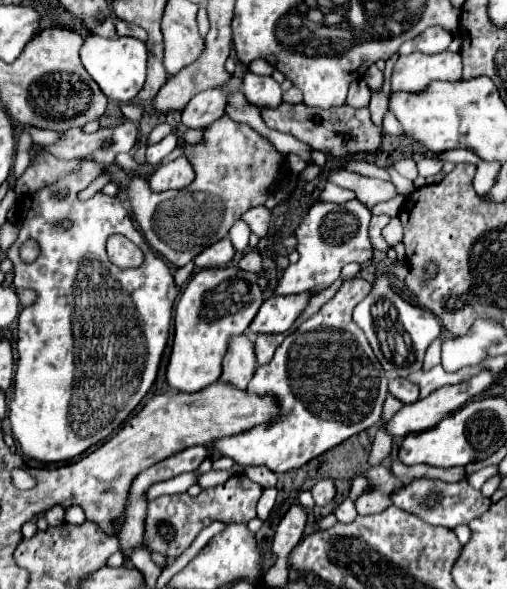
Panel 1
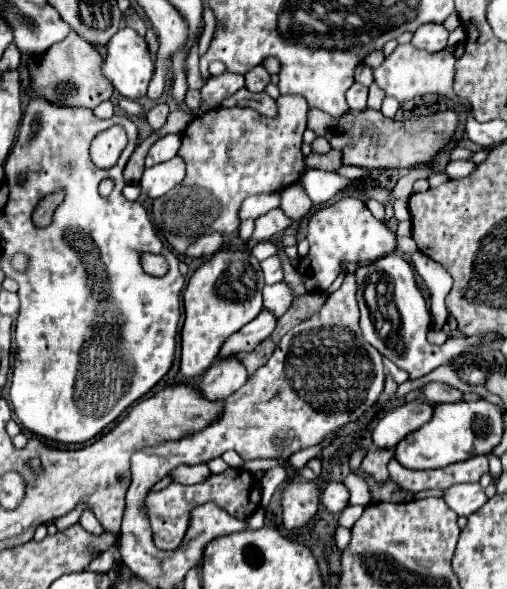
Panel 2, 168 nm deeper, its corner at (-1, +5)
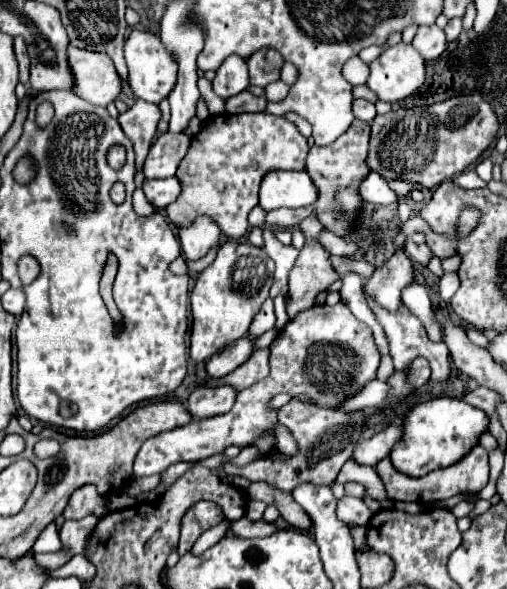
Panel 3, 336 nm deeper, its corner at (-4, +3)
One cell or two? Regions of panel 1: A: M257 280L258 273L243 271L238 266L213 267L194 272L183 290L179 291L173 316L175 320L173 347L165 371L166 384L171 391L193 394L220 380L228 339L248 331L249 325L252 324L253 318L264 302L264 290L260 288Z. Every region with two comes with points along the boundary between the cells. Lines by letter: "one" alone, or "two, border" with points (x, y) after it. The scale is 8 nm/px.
A: one

